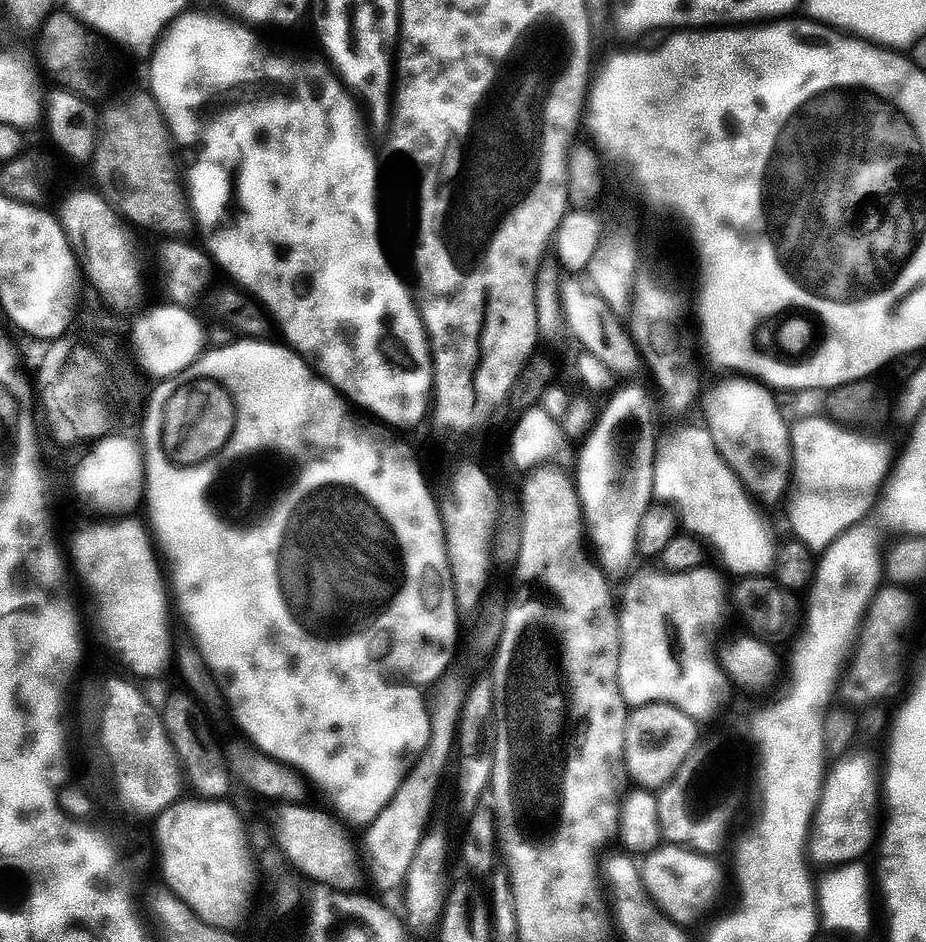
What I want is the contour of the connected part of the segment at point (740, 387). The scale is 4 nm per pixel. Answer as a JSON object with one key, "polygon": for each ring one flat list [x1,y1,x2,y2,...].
{"polygon":[[724,378,713,392,703,393,704,419,714,442,721,451,724,448,789,448,789,435,779,432,772,424,780,423,784,416,776,405,773,389,766,388,757,380,747,378]]}

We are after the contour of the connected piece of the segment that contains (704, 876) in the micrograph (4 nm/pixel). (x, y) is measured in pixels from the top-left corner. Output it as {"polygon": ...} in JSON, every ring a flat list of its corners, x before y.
{"polygon":[[668,844,647,853,643,860,639,870,644,889,652,903,675,924,689,926,694,923,703,912,710,911,719,902,724,892,725,865,723,868,711,855,681,848,679,844]]}

